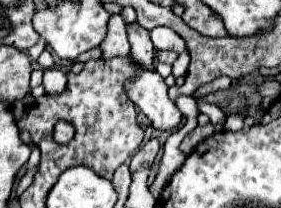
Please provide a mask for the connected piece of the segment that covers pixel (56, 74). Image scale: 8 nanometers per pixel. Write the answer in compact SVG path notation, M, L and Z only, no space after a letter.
M50 67L44 71L44 81L42 81L46 93L62 93L66 89L66 75L58 67Z

